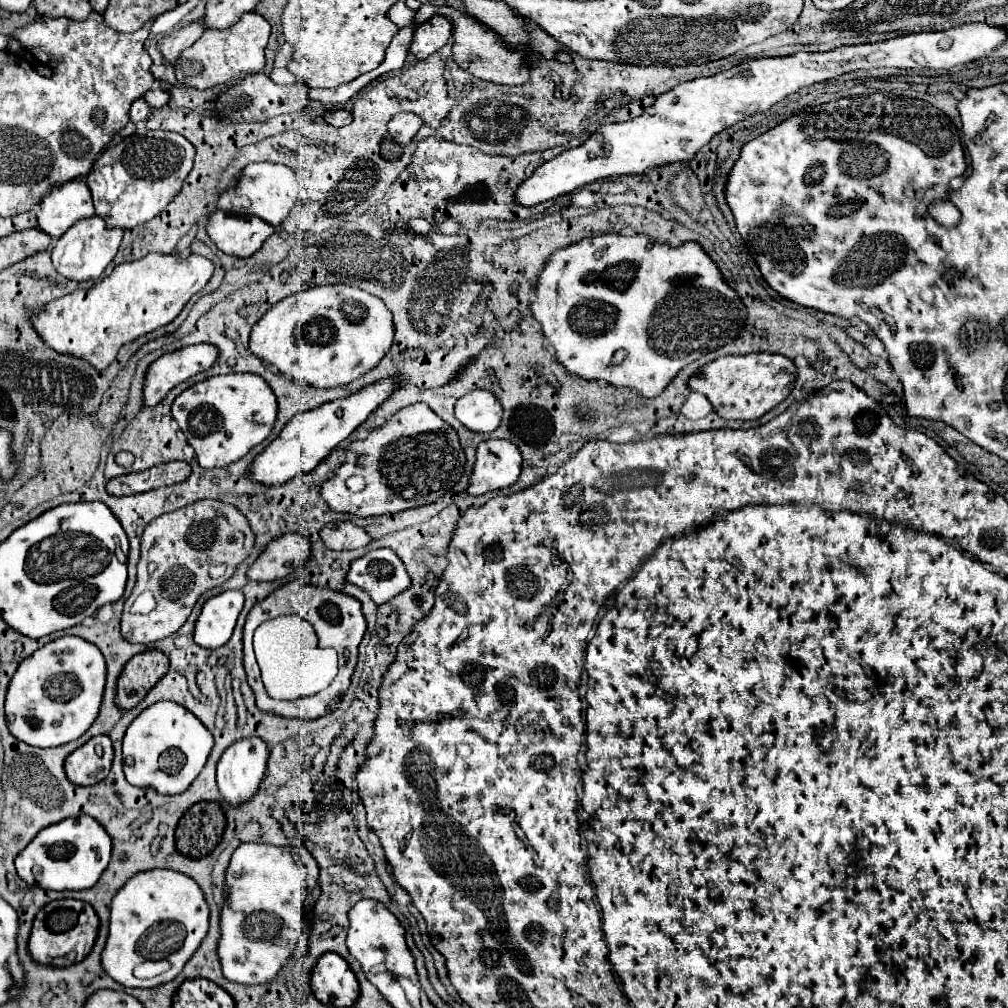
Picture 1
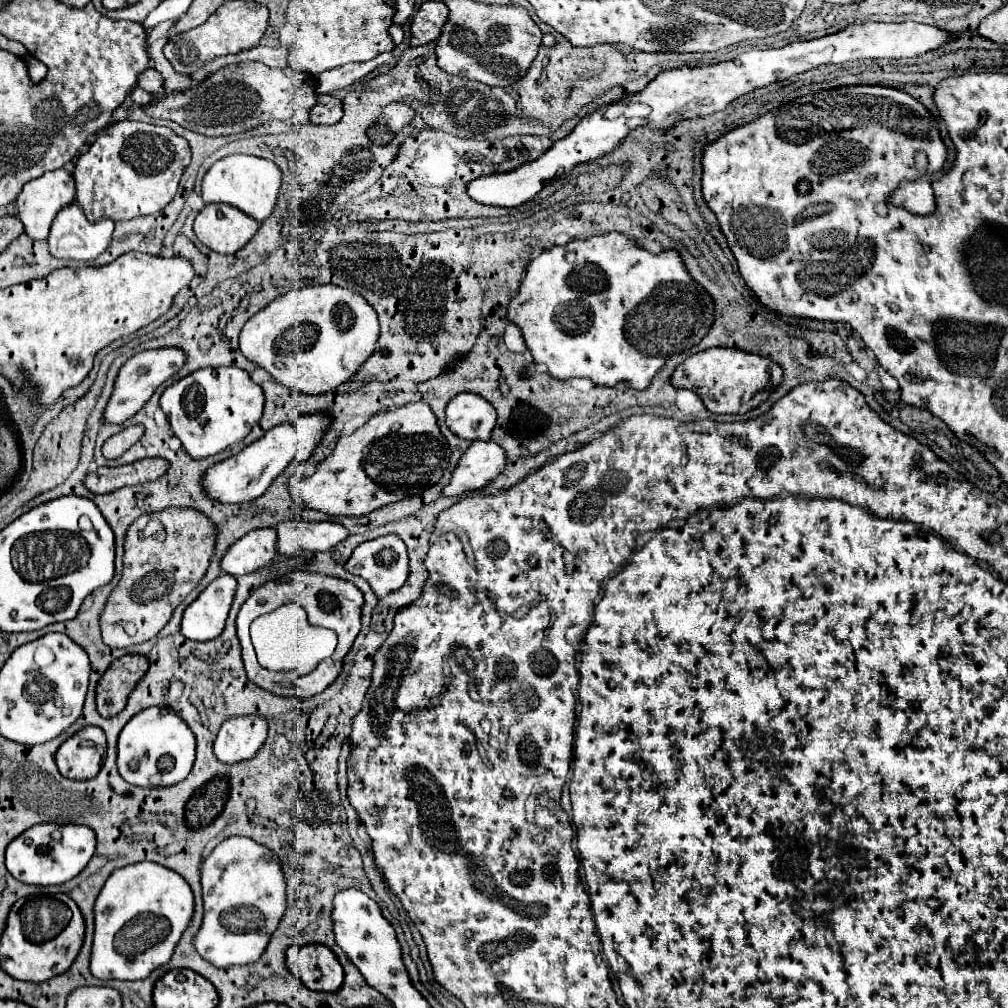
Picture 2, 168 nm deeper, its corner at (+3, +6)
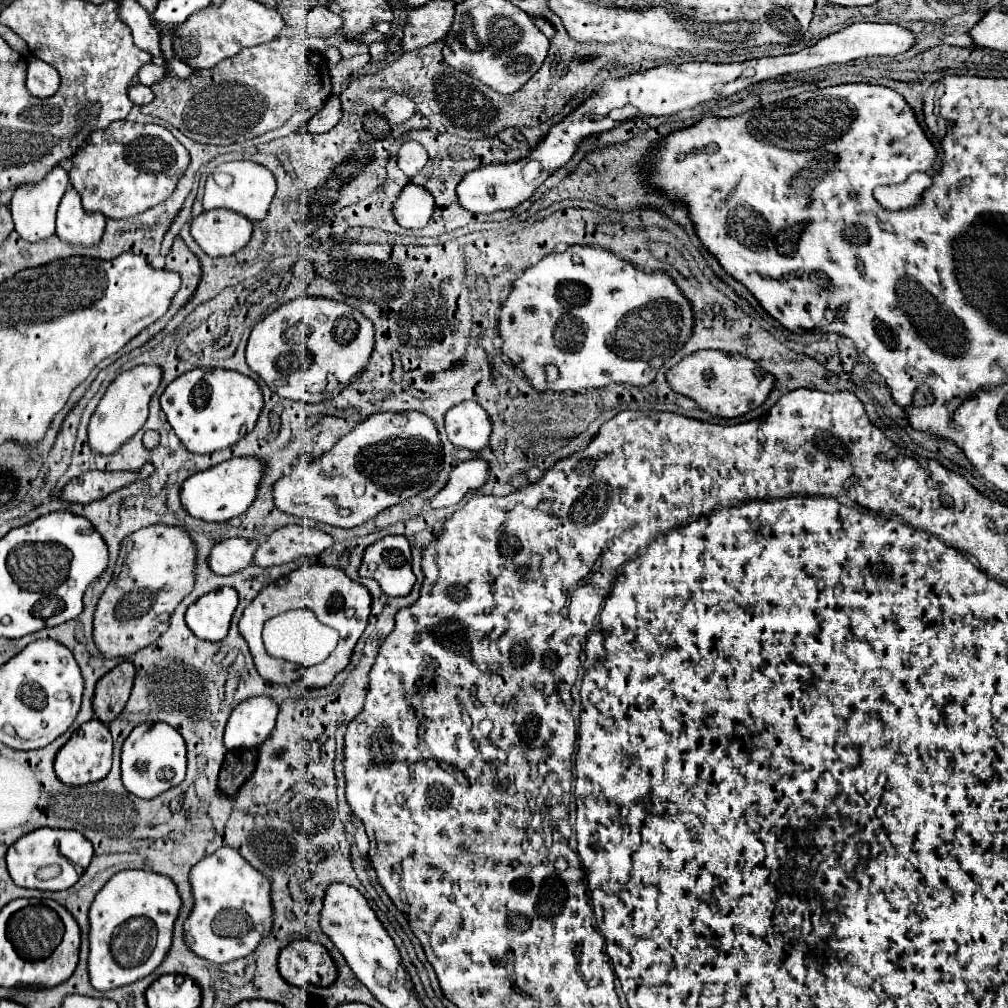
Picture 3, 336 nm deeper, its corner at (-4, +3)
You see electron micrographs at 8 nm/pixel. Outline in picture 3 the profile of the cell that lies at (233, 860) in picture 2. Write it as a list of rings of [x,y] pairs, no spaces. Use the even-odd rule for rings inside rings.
[[[219,848],[191,868],[193,910],[183,924],[185,942],[193,954],[213,964],[251,954],[271,930],[271,882],[259,874],[235,848]]]

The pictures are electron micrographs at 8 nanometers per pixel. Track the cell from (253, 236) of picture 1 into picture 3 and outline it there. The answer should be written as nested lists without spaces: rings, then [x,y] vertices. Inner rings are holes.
[[[207,210],[191,222],[191,236],[209,256],[229,256],[241,250],[251,232],[251,220],[231,210]]]

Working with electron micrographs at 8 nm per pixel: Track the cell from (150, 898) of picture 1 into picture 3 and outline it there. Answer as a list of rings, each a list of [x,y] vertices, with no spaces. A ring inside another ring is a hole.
[[[147,870],[117,872],[97,892],[89,910],[87,970],[91,986],[95,990],[111,990],[149,976],[171,948],[179,908],[179,892],[167,876]]]

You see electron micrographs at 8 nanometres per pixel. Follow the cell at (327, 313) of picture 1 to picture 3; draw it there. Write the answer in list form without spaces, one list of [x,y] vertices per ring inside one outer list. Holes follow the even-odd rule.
[[[303,296],[279,306],[251,330],[247,364],[281,398],[317,404],[337,396],[367,366],[373,338],[373,324],[359,310],[333,300]]]

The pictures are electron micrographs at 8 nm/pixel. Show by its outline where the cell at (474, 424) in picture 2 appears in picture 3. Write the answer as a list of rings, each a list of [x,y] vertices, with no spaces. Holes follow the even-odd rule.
[[[463,402],[445,414],[445,432],[453,446],[479,452],[489,444],[491,420],[475,402]]]

